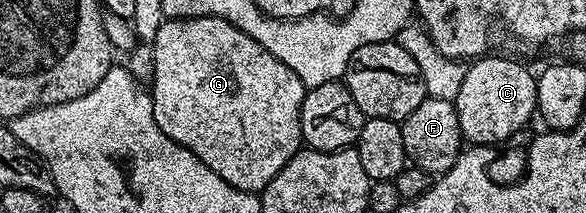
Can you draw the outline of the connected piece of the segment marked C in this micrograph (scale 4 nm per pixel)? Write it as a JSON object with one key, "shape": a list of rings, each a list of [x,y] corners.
{"shape":[[[491,53],[486,57],[480,57],[466,68],[464,81],[458,90],[454,101],[457,109],[457,121],[461,125],[461,133],[464,140],[471,145],[496,145],[495,143],[507,143],[513,137],[513,133],[524,130],[528,126],[531,115],[537,111],[537,82],[534,74],[530,75],[515,59],[502,59],[499,53]]]}

